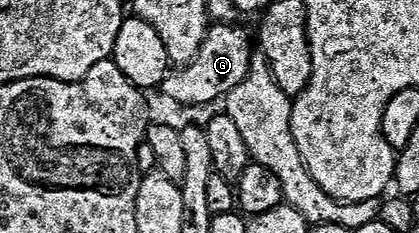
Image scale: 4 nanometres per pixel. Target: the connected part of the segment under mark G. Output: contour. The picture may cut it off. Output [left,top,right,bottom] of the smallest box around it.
[162,24,254,106]

